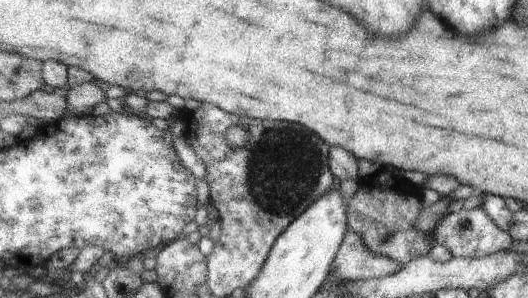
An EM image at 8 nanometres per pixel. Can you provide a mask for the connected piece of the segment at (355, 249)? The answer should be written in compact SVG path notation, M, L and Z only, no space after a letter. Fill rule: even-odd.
M351 228L345 234L334 266L341 278L349 278L351 281L393 276L404 267L389 256L375 254L365 244L363 236Z

